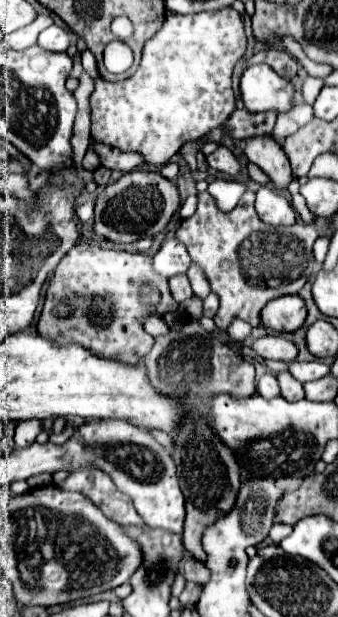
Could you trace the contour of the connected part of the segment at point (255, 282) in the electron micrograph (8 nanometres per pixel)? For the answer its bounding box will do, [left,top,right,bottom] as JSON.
[175,190,317,330]

